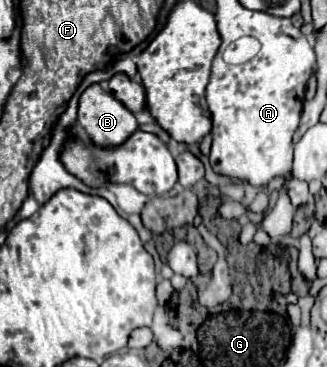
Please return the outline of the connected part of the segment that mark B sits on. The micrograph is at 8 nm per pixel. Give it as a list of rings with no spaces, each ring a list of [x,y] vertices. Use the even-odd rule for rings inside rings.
[[[101,85],[87,87],[79,97],[77,123],[95,145],[121,145],[135,129],[135,115]]]

